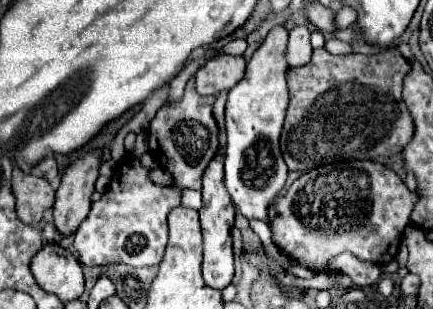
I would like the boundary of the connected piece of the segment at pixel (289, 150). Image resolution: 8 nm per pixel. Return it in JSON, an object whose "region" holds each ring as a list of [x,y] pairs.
{"region":[[[397,47],[379,51],[375,55],[331,55],[325,49],[313,49],[313,57],[303,67],[293,67],[287,73],[291,103],[281,131],[281,151],[289,171],[311,171],[329,161],[347,159],[377,159],[401,153],[413,137],[413,123],[401,99],[403,77],[411,65]]]}

